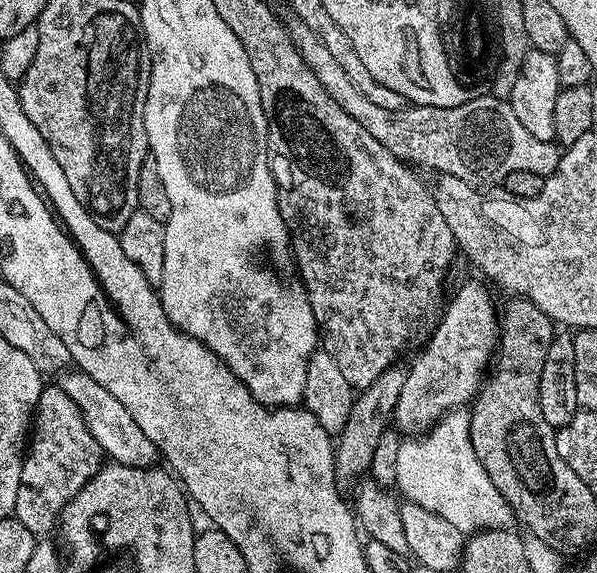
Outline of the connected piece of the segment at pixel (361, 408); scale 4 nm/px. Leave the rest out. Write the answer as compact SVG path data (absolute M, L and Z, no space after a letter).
M394 365L374 381L374 385L363 388L353 398L350 417L346 425L340 430L338 442L334 448L336 457L336 478L341 484L363 480L371 469L371 458L374 449L377 448L378 437L381 437L385 427L389 426L390 420L395 416L398 405L398 393L402 393L402 385L406 382L407 370L400 365Z

